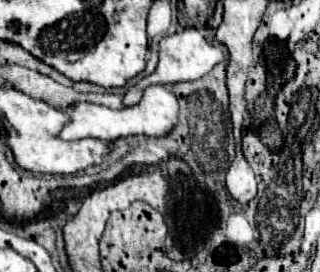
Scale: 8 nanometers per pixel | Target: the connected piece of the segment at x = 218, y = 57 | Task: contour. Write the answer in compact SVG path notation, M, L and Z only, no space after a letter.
M186 27L186 29L180 29L176 31L174 35L168 35L160 41L160 61L158 61L158 67L152 75L144 77L142 81L138 81L134 85L134 89L130 89L128 97L134 99L134 95L140 99L142 97L142 91L148 87L148 85L166 85L166 83L180 83L180 81L194 81L194 79L200 79L204 77L206 73L212 71L214 65L218 65L220 61L224 59L224 53L210 45L194 27Z

